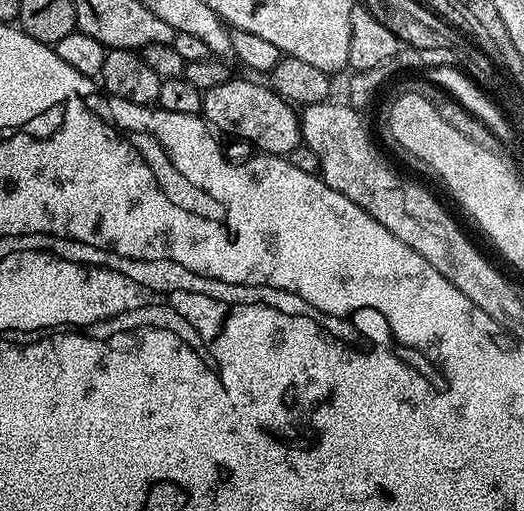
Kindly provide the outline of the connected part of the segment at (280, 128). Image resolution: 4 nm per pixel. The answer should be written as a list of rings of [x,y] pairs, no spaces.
[[[233,78],[222,82],[222,86],[214,86],[214,90],[204,93],[203,119],[213,129],[221,128],[232,136],[249,140],[261,153],[287,157],[302,143],[300,117],[293,105],[273,92],[271,87],[261,84]]]

